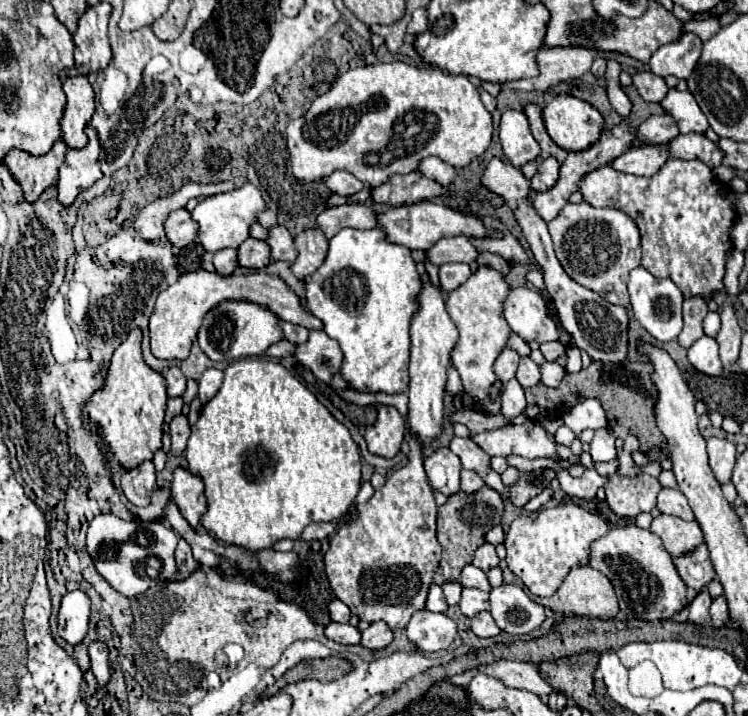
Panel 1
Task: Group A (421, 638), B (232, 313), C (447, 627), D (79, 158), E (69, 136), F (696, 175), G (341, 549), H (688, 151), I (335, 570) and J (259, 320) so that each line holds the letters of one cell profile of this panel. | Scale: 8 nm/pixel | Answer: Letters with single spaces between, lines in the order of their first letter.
A C
B J
D
E
F
G I
H

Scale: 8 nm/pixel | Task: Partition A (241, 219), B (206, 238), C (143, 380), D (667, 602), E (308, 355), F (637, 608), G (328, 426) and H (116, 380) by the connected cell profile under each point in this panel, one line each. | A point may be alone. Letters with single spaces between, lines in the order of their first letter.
A B
C H
D F
E
G

